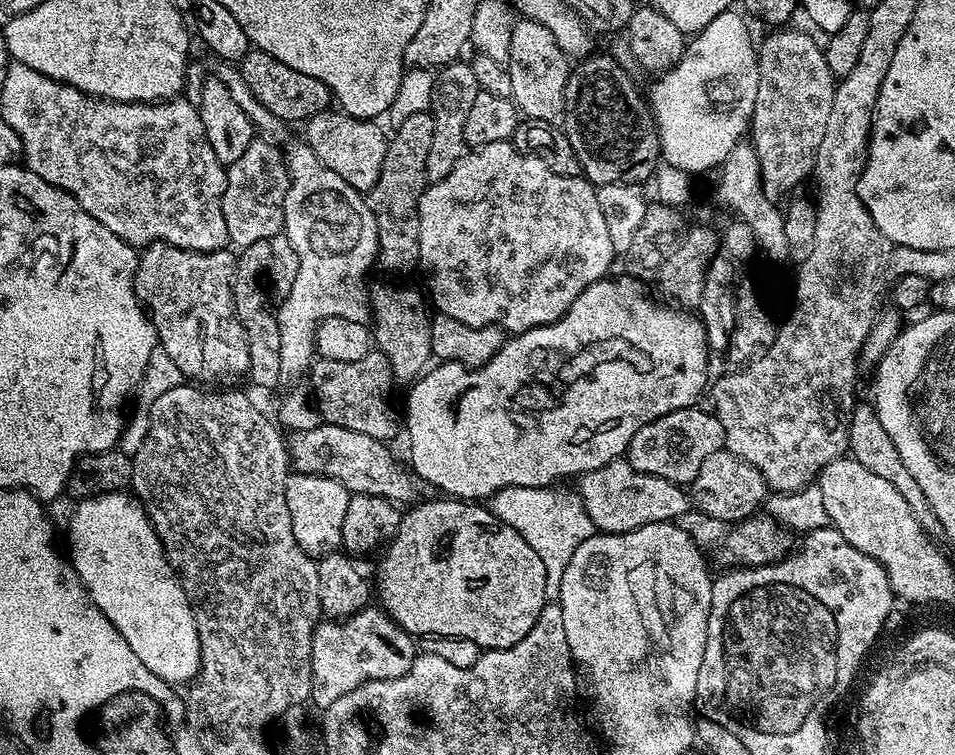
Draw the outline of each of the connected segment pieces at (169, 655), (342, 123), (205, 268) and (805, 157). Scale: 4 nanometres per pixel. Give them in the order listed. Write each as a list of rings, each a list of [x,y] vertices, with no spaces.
[[[128,490],[123,492],[101,492],[98,496],[81,499],[77,504],[80,505],[73,510],[72,517],[68,520],[68,544],[72,549],[67,549],[66,555],[72,561],[72,569],[86,586],[86,590],[90,594],[90,598],[98,606],[98,610],[102,610],[102,614],[106,614],[106,618],[110,618],[110,622],[118,630],[118,634],[122,634],[126,646],[130,646],[130,650],[134,650],[134,654],[138,654],[142,666],[146,666],[146,670],[150,670],[150,674],[162,678],[166,683],[173,686],[184,686],[195,680],[200,674],[200,643],[198,642],[196,616],[192,612],[192,603],[189,602],[182,590],[179,576],[177,576],[176,571],[170,566],[170,562],[166,558],[164,547],[154,530],[154,526],[148,523],[148,515],[144,507],[140,505],[135,495]]]
[[[329,110],[305,121],[303,141],[328,169],[338,174],[350,187],[366,194],[378,182],[388,149],[387,135],[384,136],[377,126],[375,121],[354,119],[347,113]]]
[[[158,243],[147,245],[136,261],[132,289],[156,328],[159,351],[170,354],[174,366],[192,382],[243,377],[250,366],[250,346],[246,346],[246,334],[236,313],[237,297],[232,296],[232,288],[228,285],[234,280],[237,257],[228,251],[227,247],[222,247],[216,252],[195,252]]]
[[[772,30],[764,41],[759,41],[758,58],[758,96],[754,98],[750,143],[760,163],[760,181],[764,183],[764,193],[779,198],[783,192],[796,188],[812,175],[812,164],[816,161],[816,147],[822,142],[822,130],[830,115],[830,105],[838,83],[837,77],[830,74],[826,66],[824,49],[816,44],[814,38],[797,30]]]

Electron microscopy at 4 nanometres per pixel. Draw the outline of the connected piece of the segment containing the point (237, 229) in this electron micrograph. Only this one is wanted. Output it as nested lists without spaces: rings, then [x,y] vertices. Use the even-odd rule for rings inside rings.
[[[253,138],[250,146],[246,146],[246,154],[242,154],[242,158],[238,158],[238,162],[227,165],[226,175],[224,178],[224,192],[222,194],[222,218],[226,218],[226,230],[228,231],[228,239],[234,245],[237,244],[240,250],[254,246],[254,242],[267,242],[273,236],[281,235],[284,226],[284,195],[288,189],[288,165],[282,152],[279,152],[272,144],[267,144],[266,141],[260,140],[264,138]]]

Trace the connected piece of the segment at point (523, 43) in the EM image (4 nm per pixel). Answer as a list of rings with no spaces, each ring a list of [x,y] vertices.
[[[523,18],[513,23],[510,58],[506,67],[510,74],[510,99],[521,117],[545,122],[556,122],[563,117],[570,60],[558,46],[554,34],[546,30],[546,26]]]

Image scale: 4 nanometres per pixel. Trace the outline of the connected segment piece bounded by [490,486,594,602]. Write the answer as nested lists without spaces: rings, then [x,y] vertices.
[[[512,486],[495,492],[490,497],[490,510],[506,526],[518,530],[526,543],[534,549],[534,554],[542,558],[542,566],[546,566],[545,601],[556,602],[560,598],[562,574],[566,574],[566,566],[570,566],[570,558],[574,558],[574,550],[586,542],[586,538],[594,535],[592,519],[586,514],[584,503],[579,495],[568,492],[556,492],[552,488],[531,488],[530,486]]]

